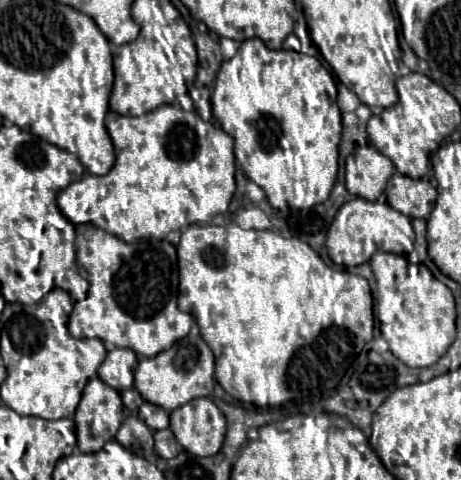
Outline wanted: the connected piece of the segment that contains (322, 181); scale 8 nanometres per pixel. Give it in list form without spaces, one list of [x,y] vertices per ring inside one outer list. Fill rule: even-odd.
[[[259,38],[245,40],[241,44],[241,48],[237,50],[237,54],[231,60],[223,62],[221,68],[219,68],[219,74],[217,74],[217,80],[215,80],[215,88],[213,88],[213,94],[211,94],[213,116],[221,124],[221,128],[233,138],[233,142],[235,142],[235,158],[239,162],[239,166],[243,168],[243,172],[247,174],[247,178],[263,188],[269,204],[274,209],[280,211],[289,210],[289,222],[293,222],[295,218],[301,222],[305,212],[313,209],[315,204],[325,202],[333,190],[337,178],[337,146],[339,146],[339,140],[341,140],[341,112],[337,108],[335,98],[337,98],[337,84],[335,84],[334,77],[329,74],[329,70],[325,66],[321,66],[321,62],[317,58],[311,58],[307,54],[293,52],[293,50],[269,50],[269,48],[265,50],[265,44]]]

